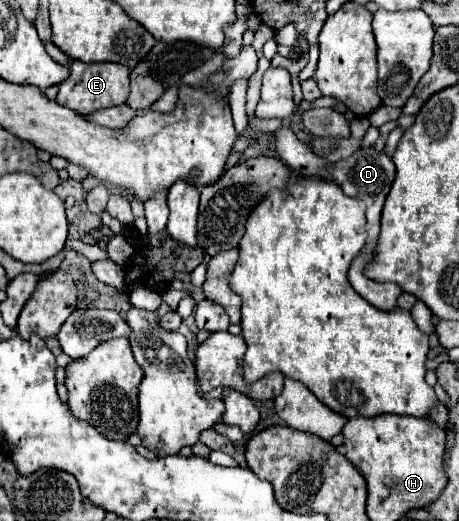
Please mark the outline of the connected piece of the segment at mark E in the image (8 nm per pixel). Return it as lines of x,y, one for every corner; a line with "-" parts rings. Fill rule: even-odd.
73,60
69,70
71,70
69,78
59,84
57,104
67,106
79,114
89,114
99,108
123,104
129,94
129,70
123,64
113,64
113,62
85,64
81,60

